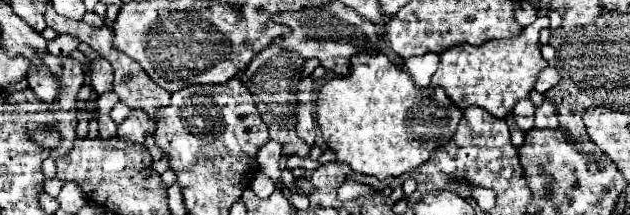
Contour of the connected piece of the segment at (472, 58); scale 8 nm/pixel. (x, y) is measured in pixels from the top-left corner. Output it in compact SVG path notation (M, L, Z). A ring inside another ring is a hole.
M540 16L534 24L526 26L522 34L506 40L490 40L482 46L456 44L440 54L440 68L432 76L430 86L444 88L452 102L460 108L480 106L486 108L492 116L504 118L518 100L528 98L534 88L536 76L548 62L540 54L540 30L550 26L548 16Z

